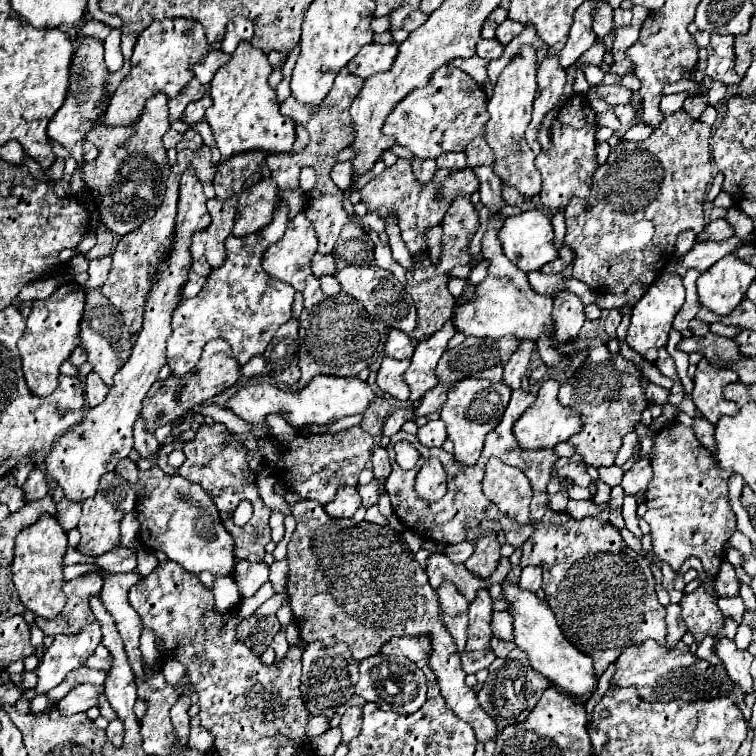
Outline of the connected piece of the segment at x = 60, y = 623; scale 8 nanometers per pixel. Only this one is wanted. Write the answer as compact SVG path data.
M84 574L64 584L64 594L68 596L68 602L60 616L54 620L42 620L36 618L36 626L44 632L44 636L56 636L56 634L76 634L82 626L90 624L94 620L92 610L88 608L88 596L92 592L100 592L102 578L98 574Z

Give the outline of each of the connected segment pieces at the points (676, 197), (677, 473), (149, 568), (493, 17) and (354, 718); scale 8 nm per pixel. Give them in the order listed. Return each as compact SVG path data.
M684 110L668 114L664 124L642 142L620 140L608 160L598 166L590 186L588 200L570 202L566 214L566 246L574 252L572 276L584 282L596 294L624 294L632 284L654 282L674 256L674 244L682 230L704 230L704 202L712 182L710 126L690 118Z
M678 422L664 426L656 434L652 450L654 450L654 458L650 460L650 464L654 468L654 478L648 484L648 492L646 492L648 510L644 514L644 520L650 524L652 550L672 570L678 570L686 558L694 556L702 562L704 572L710 578L714 578L724 560L724 548L726 548L724 544L728 544L732 532L736 532L736 516L728 504L728 486L726 486L732 472L716 468L712 454L696 440L692 428L686 428L684 424Z
M138 552L138 560L140 560L140 568L136 568L142 576L148 576L150 572L154 572L158 568L158 558L152 552Z
M498 6L496 10L492 10L492 12L490 12L490 16L488 16L488 20L484 22L482 36L484 36L484 38L494 38L496 28L506 20L506 16L508 16L508 10L504 10L502 6Z
M352 706L342 714L342 722L340 722L340 730L342 730L342 742L350 742L354 736L360 734L360 726L362 726L362 716L360 716L362 708Z

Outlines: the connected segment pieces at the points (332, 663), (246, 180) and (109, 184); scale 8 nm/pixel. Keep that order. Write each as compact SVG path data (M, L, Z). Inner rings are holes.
M306 644L302 652L302 698L306 702L306 708L318 716L332 718L336 706L350 700L354 694L354 684L358 680L358 662L352 658L346 644L336 644L332 648L324 648L322 644Z
M248 152L248 156L232 156L220 164L220 172L216 172L216 180L212 182L216 196L238 196L238 212L236 224L232 228L232 236L248 236L268 220L272 220L272 212L280 200L276 182L272 180L268 166L264 164L264 152Z
M156 92L152 98L146 100L136 124L98 124L86 136L98 148L98 158L80 166L84 182L96 198L100 220L108 230L118 236L136 230L144 220L152 218L156 208L162 204L166 178L170 174L166 148L162 146L162 136L166 134L166 130L170 130L168 96L164 92Z

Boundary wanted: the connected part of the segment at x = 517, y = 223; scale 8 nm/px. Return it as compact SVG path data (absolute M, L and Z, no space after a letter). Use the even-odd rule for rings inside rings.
M526 210L518 216L506 218L504 226L498 232L498 238L502 242L504 254L524 272L540 270L544 264L556 260L558 248L554 246L554 228L550 224L550 218L538 210Z

